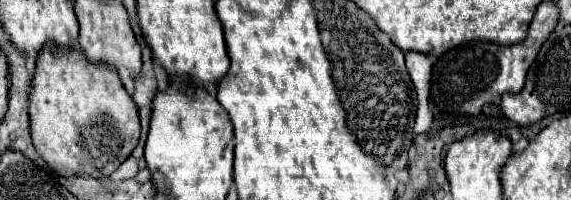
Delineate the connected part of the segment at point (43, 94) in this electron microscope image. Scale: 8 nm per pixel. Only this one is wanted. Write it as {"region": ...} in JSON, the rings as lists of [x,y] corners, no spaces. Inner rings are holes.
{"region":[[[46,48],[40,52],[36,60],[36,74],[32,80],[32,94],[30,94],[30,130],[34,148],[40,158],[60,176],[110,176],[122,160],[130,156],[136,148],[140,138],[140,120],[134,100],[124,90],[118,74],[108,66],[94,66],[90,64],[80,50],[64,52],[58,48]]]}

